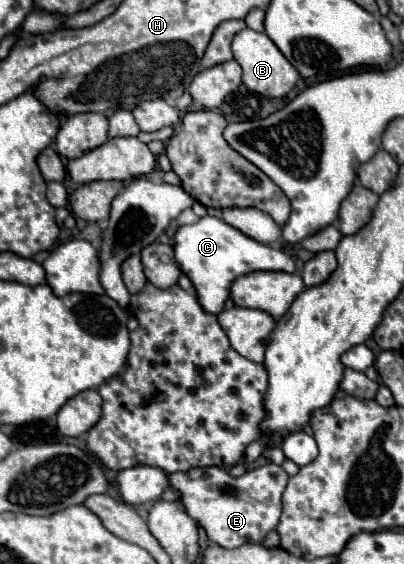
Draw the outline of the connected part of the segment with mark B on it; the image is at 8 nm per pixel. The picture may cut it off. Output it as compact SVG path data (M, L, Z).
M248 27L242 29L232 41L232 53L242 67L242 83L250 91L260 93L264 97L284 97L300 79L300 73L288 63L288 59L280 53L280 49L266 33L256 33Z

